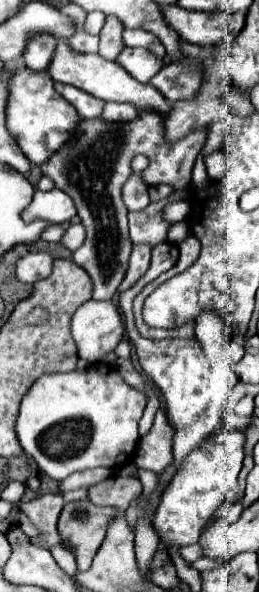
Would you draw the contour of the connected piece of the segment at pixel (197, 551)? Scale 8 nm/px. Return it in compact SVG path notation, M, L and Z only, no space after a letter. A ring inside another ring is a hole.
M199 543L181 547L179 552L182 558L189 563L203 557L203 549Z

